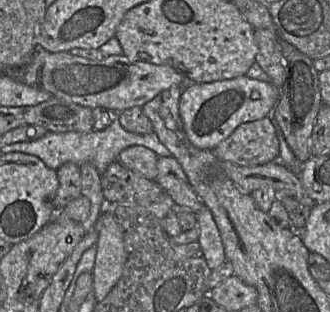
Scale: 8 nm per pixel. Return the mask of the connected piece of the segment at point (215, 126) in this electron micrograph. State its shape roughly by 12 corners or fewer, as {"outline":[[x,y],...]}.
{"outline":[[247,76],[187,83],[179,114],[190,143],[214,150],[270,117],[279,89]]}

